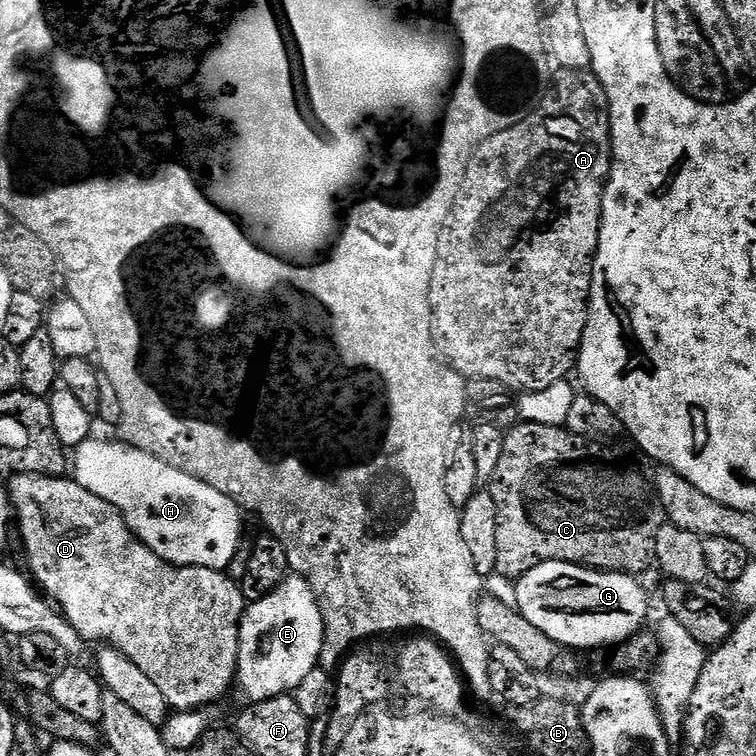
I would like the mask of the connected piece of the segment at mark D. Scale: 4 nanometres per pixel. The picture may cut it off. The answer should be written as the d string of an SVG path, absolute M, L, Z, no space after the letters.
M21 472L13 475L7 481L7 485L8 493L12 496L12 507L15 519L18 521L18 528L20 524L20 536L24 539L25 550L28 551L28 564L32 567L33 572L31 572L31 575L34 577L35 583L55 601L59 611L63 612L64 617L72 623L74 630L78 630L78 634L83 640L86 642L104 640L100 642L117 648L122 654L126 654L126 658L130 658L130 662L134 662L134 666L138 666L138 670L142 670L142 674L146 674L146 678L150 678L150 682L154 682L154 686L158 686L158 690L162 690L162 698L166 698L169 709L172 710L194 712L207 709L209 707L207 704L218 703L231 688L234 688L237 683L236 663L238 662L238 650L240 649L240 623L244 617L246 601L239 583L235 579L231 580L227 576L229 574L227 571L219 568L180 566L166 562L161 556L154 554L154 550L147 548L128 529L127 522L122 519L117 508L110 506L110 502L98 498L98 494L90 494L90 490L83 488L74 478L35 476L34 474Z

